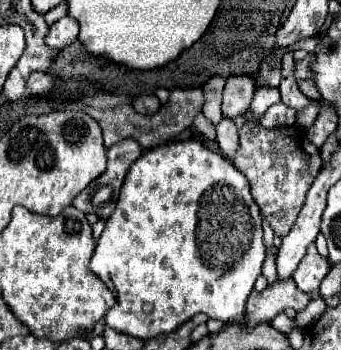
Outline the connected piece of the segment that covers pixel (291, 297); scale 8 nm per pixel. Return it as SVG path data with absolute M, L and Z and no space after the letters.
M284 280L284 284L274 282L272 286L266 286L264 292L252 292L246 304L246 322L244 326L248 330L252 330L256 324L262 322L272 322L274 316L278 316L280 312L284 312L286 308L294 308L304 310L308 306L310 300L318 298L320 292L314 290L312 294L300 292L294 284L294 280Z

